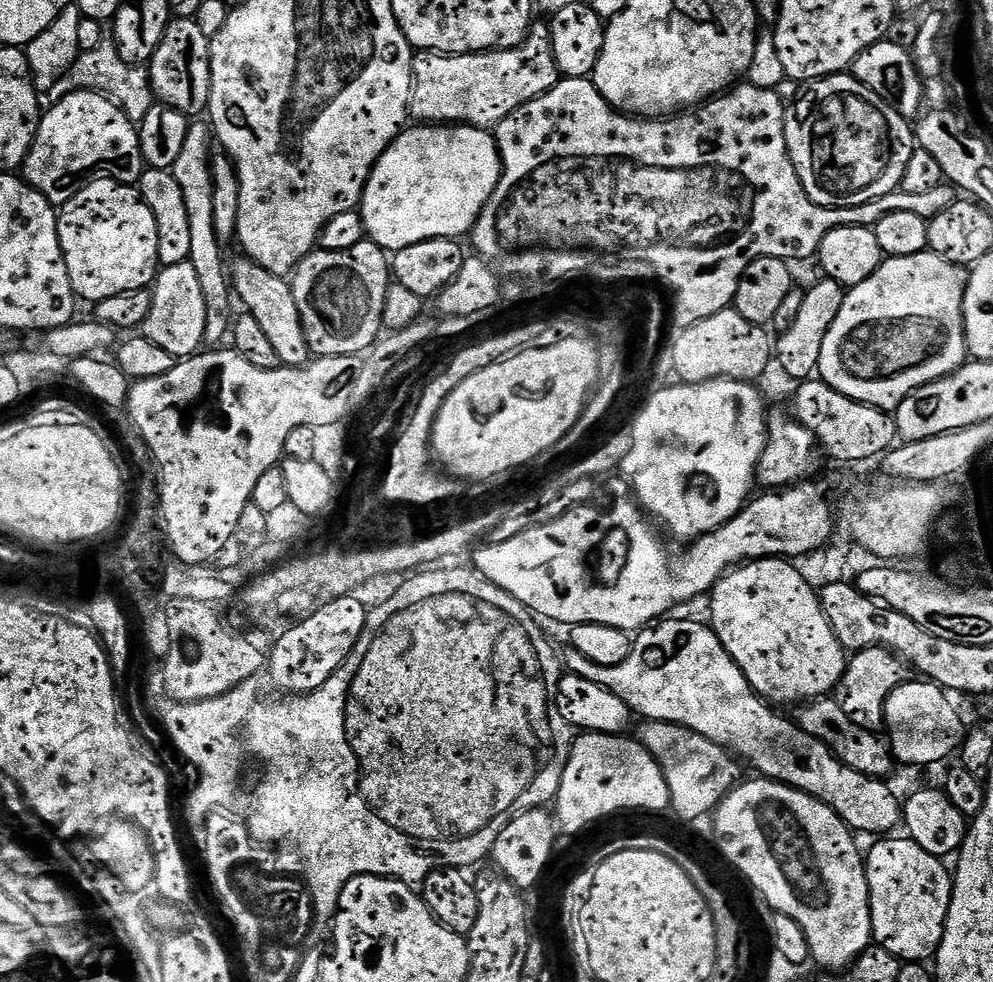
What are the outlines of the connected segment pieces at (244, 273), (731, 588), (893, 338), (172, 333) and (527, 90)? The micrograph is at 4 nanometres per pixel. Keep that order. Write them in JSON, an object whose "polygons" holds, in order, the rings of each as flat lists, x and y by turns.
{"polygons":[[[247,258,231,261,230,287,235,299,244,303,243,311,252,316,262,326,262,331,268,335,278,354,281,365,286,368,303,368,309,363,310,353,306,334,302,330,302,318,298,314,298,305,294,302,292,285,283,276,270,274,262,270,255,262]],[[787,559,753,560,725,572,712,588,710,599,712,631,722,642,732,661,740,667,752,689,769,705,800,706,805,702,819,700,827,697,844,677,846,649,832,632,817,589,811,588]],[[927,250,885,259,866,282,847,289,842,310,822,342,819,379,838,394,872,408,895,410,914,390,957,372,969,359,964,340,964,295,968,272]],[[179,264,169,268,161,267,156,273,155,280,150,285,152,301,150,310,146,314,142,325,142,335,154,346,162,346,172,356,177,358,187,358,195,356,201,351,204,344,204,335,206,334,206,304,202,299,202,289,198,282,198,274,194,271,192,264]],[[533,23,528,36,518,46,501,52,467,52,465,56,446,56,417,51,412,58,412,97,408,103,411,119,428,126,471,126,495,129,514,110,546,94,561,79,552,49,552,30,547,23]]]}

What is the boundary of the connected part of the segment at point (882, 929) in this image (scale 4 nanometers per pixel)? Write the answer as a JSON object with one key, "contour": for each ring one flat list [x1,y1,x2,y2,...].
{"contour":[[880,838,866,852,872,939,901,962,928,962,940,949,952,901,952,878,943,859,926,854,913,840]]}

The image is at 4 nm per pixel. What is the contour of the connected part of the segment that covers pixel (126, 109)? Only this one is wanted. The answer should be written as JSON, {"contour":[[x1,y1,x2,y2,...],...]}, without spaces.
{"contour":[[103,23,103,34,105,37,98,44,97,49,81,53,67,73,50,88,46,94,47,103,57,104,62,98,78,91,101,92,120,104,123,112,133,123,139,124,156,102,148,71,142,66,128,65,117,53,116,42,113,38,115,27,111,23]]}

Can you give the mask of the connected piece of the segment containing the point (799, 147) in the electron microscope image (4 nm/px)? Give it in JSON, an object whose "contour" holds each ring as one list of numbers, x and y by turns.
{"contour":[[851,74,809,80,801,88,804,89,800,97,787,105,784,129,788,156,794,162,798,178,809,198,818,206,845,208,862,206,862,202,897,191,902,174,906,172,906,162,910,162,910,154,917,147,913,125,877,92,855,80]]}

